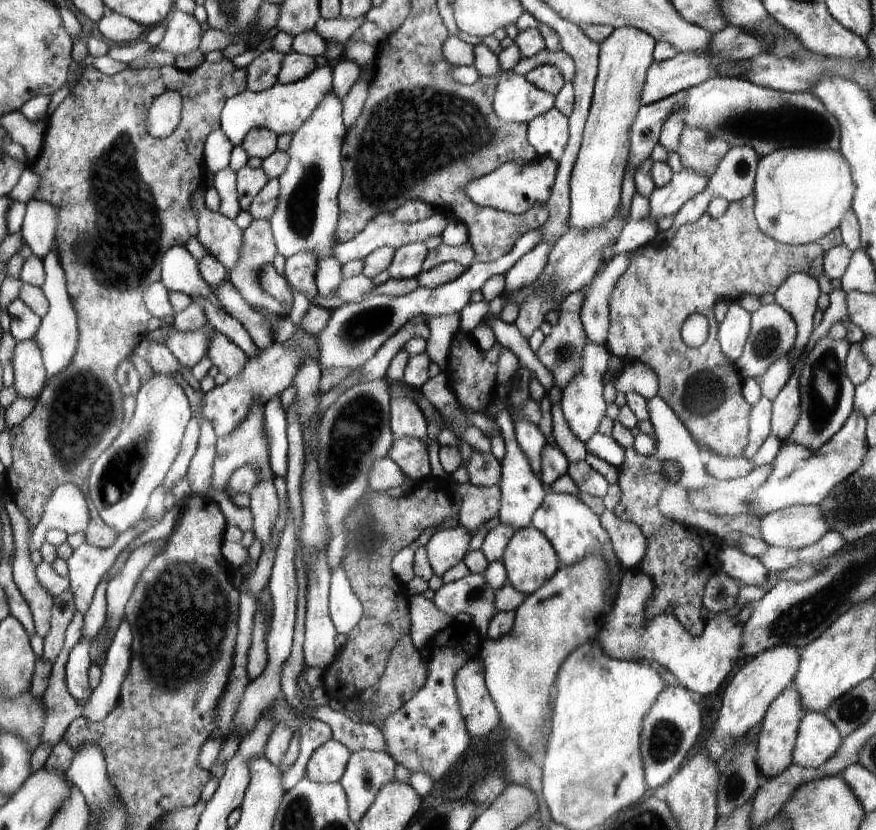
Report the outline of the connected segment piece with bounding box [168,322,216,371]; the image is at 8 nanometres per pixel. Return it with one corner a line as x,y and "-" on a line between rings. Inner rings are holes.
208,322
202,328
189,333
178,332
175,326
172,328
169,333
168,346
178,358
181,367
191,371
195,364
207,356
208,336
210,336
211,331
216,330

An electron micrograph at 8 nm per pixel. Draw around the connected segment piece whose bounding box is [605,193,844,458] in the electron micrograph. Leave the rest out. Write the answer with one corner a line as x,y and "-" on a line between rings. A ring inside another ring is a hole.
754,193
740,202
730,203
720,218
712,218
706,212
694,224
679,227
670,244
652,242
632,251
635,255
610,293
605,349
627,365
650,368
659,382
657,394
677,414
699,448
705,447
721,457
742,457
748,444
750,406
742,396
742,378
721,349
714,305
718,300
736,301
745,295
774,294
793,272
804,272
817,279
824,274
826,252
843,241
840,228
825,234
820,241
805,245
787,245
771,239
757,222
-
691,314
702,314
709,322
708,338
698,348
686,346
681,337
681,326

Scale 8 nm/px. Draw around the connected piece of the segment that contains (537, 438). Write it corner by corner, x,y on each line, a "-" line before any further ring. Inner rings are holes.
518,420
514,424
516,442
526,455
530,468
540,482
544,484
540,476
540,458
542,458
542,448
547,443
546,437
540,433
538,427
527,420

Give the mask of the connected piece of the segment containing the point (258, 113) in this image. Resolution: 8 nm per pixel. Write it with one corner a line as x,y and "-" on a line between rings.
321,61
305,79
283,85
274,83
272,87
255,93
246,89
244,92
232,96
221,110
221,129
230,139
233,146
240,145
250,130
255,128
269,128
277,136
288,133
293,135
313,116
323,99
333,90
332,73
334,64

